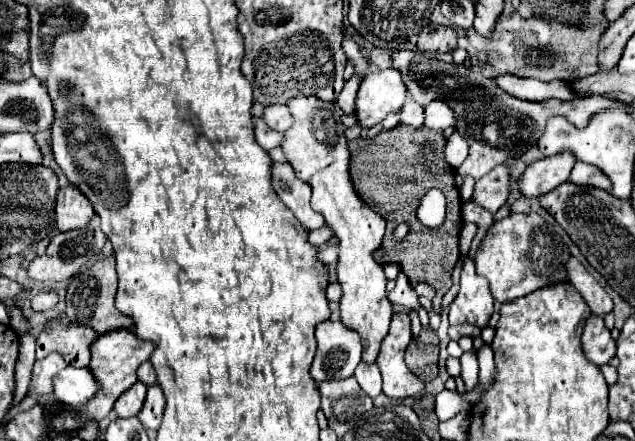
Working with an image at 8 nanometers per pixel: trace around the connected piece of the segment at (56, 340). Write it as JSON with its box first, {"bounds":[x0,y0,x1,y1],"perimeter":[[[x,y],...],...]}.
{"bounds":[36,322,97,364],"perimeter":[[[51,322],[51,330],[43,332],[36,342],[36,361],[47,352],[61,352],[67,364],[89,364],[89,344],[97,338],[97,332],[87,326],[69,324],[69,328],[59,328],[57,322]]]}

